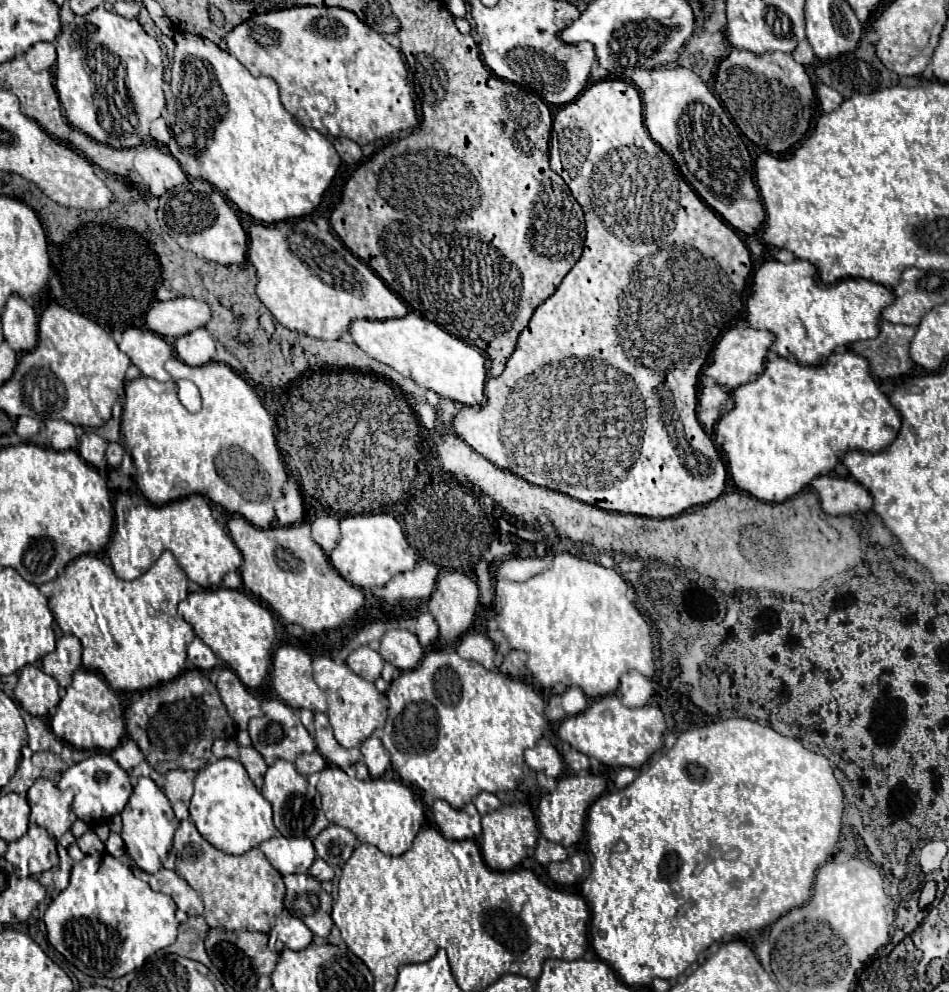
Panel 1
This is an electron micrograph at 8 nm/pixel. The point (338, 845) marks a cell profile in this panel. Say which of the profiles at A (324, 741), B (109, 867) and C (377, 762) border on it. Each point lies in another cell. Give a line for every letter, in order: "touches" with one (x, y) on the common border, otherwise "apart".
A: apart
B: apart
C: apart

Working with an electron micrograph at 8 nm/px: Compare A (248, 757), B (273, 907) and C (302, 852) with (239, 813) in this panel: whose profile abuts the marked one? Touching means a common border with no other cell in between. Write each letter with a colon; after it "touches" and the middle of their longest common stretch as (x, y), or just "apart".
A: touches (248, 774)
B: touches (214, 846)
C: touches (268, 839)

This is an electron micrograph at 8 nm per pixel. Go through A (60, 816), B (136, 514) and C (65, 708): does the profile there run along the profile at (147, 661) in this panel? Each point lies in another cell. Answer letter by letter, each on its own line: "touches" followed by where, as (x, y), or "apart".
A: apart
B: touches (149, 568)
C: touches (102, 678)

